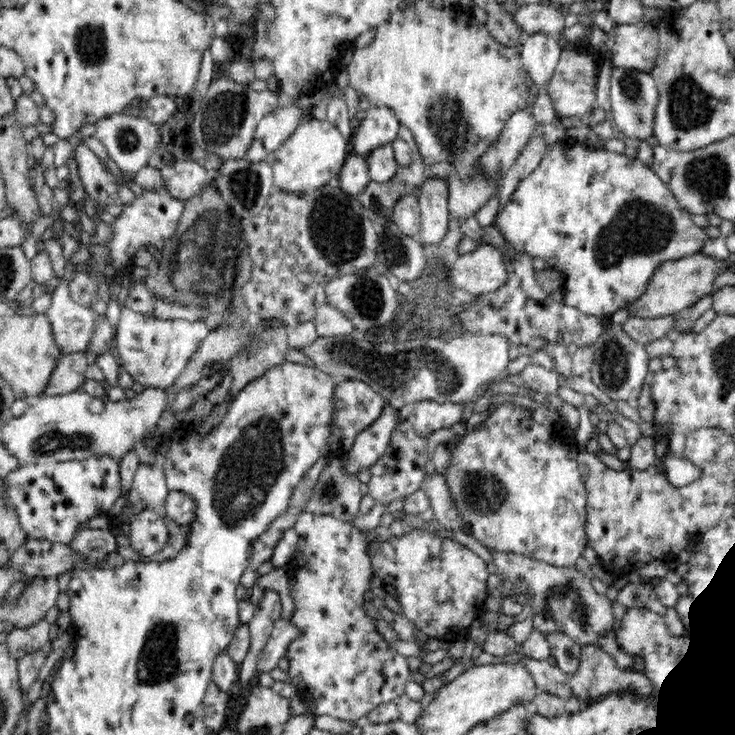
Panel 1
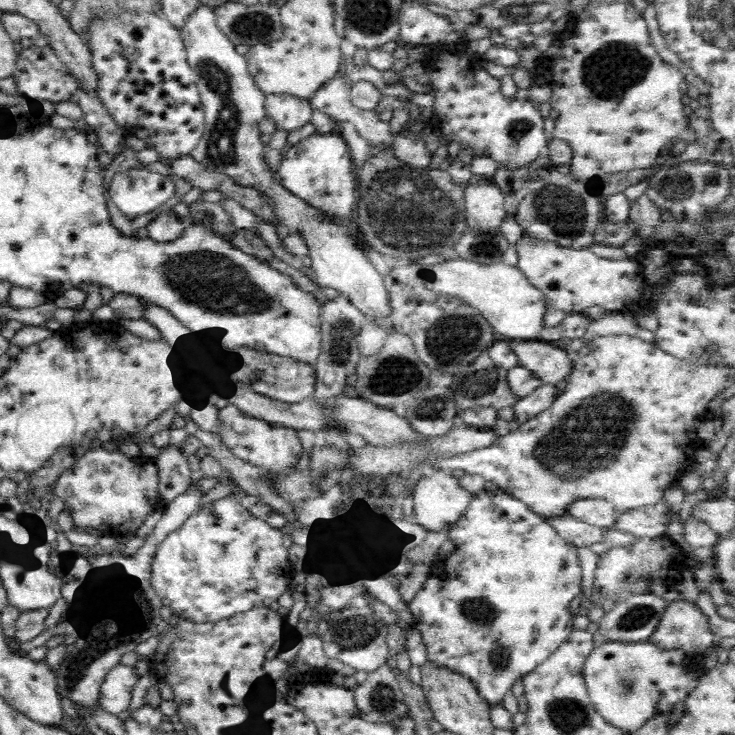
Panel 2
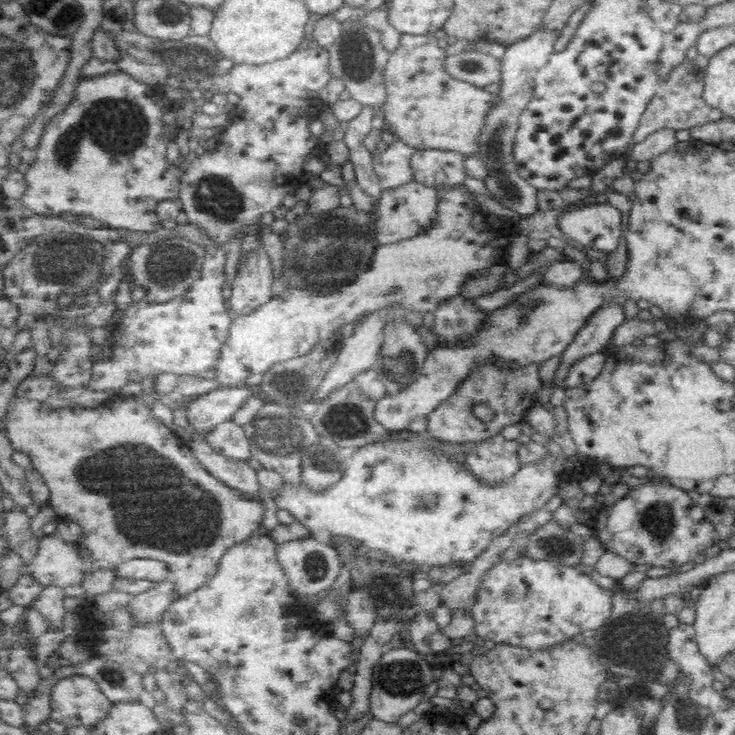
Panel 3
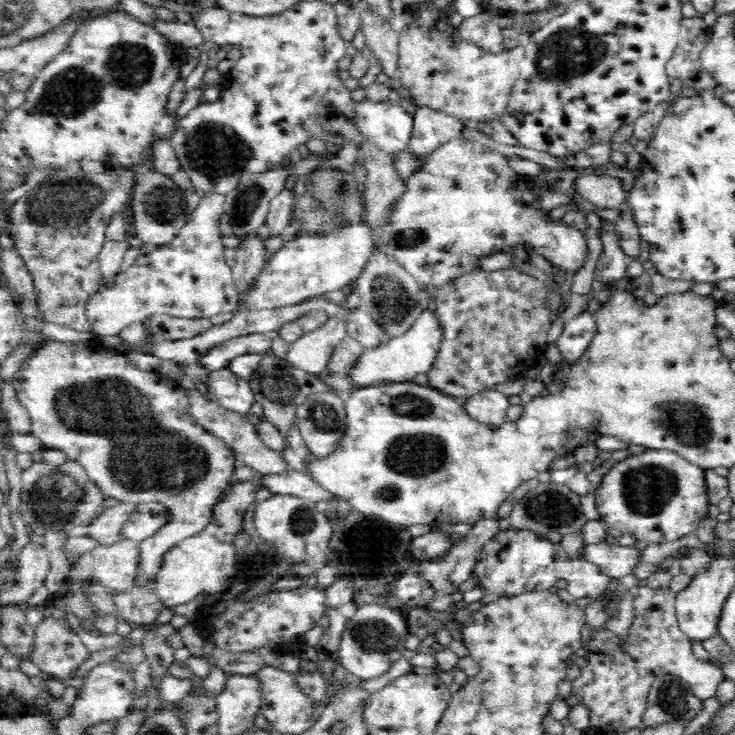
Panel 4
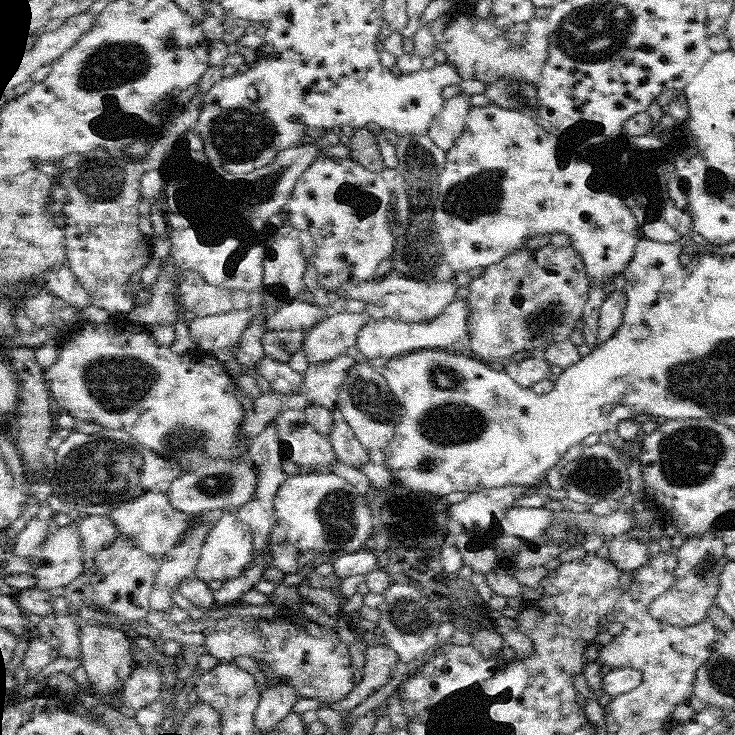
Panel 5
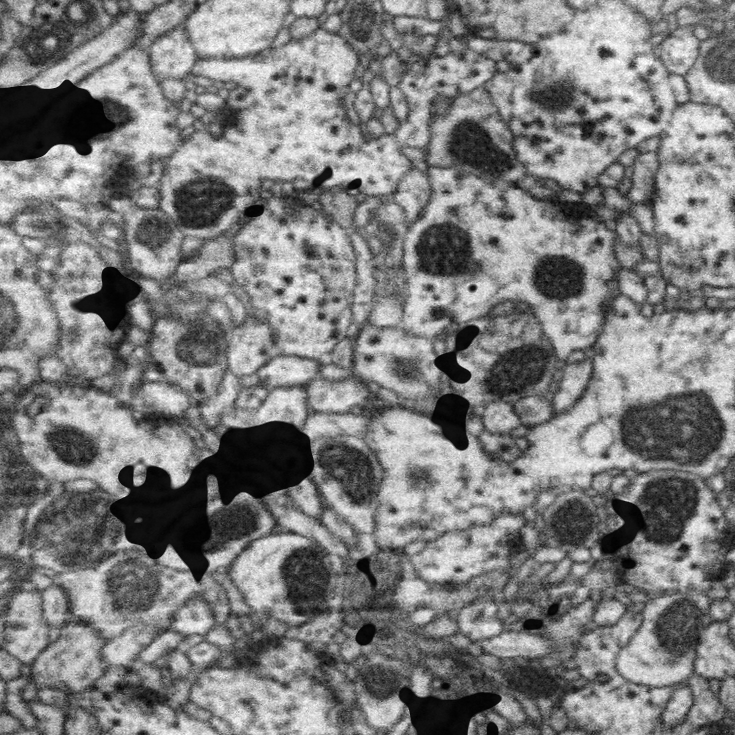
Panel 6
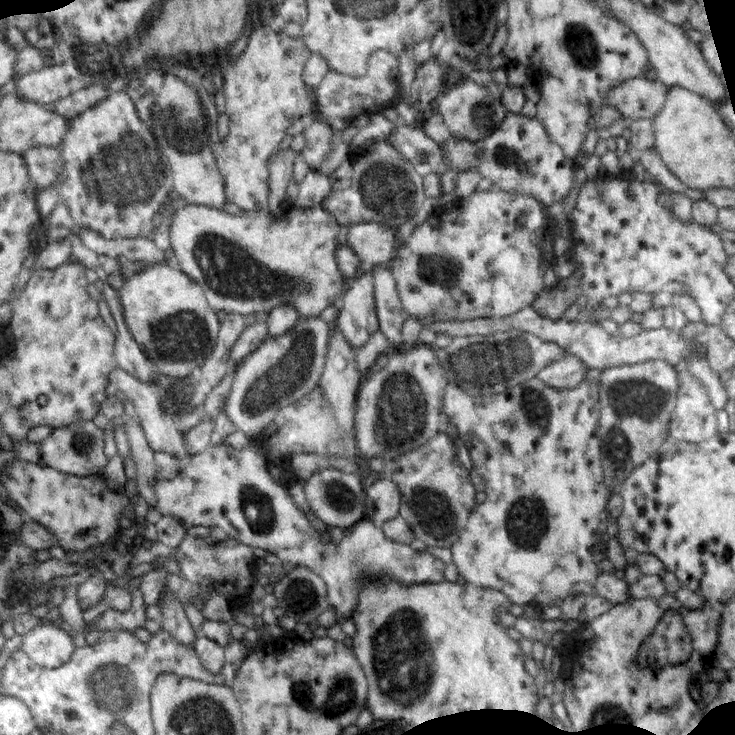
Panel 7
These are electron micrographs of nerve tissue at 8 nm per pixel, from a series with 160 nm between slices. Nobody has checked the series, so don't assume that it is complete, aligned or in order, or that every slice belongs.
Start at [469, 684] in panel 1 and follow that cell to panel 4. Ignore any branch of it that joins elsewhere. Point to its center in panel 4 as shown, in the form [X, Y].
[699, 608]

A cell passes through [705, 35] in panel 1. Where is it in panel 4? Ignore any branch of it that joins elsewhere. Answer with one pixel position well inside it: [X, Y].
[108, 696]

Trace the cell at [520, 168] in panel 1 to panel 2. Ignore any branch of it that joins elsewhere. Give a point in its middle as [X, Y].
[580, 535]

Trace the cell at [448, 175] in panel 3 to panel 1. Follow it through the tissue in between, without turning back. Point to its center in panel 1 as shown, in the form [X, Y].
[67, 379]

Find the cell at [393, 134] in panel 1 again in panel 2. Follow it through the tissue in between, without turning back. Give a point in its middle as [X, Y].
[549, 364]

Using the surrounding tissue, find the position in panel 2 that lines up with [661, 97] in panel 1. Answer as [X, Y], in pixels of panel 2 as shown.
[636, 644]

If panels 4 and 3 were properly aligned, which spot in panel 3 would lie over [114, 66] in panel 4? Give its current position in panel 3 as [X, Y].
[106, 125]

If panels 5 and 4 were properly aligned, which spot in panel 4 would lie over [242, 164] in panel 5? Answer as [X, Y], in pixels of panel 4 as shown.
[210, 188]

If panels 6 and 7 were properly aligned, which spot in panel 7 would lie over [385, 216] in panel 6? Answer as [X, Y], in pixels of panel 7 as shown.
[548, 342]

